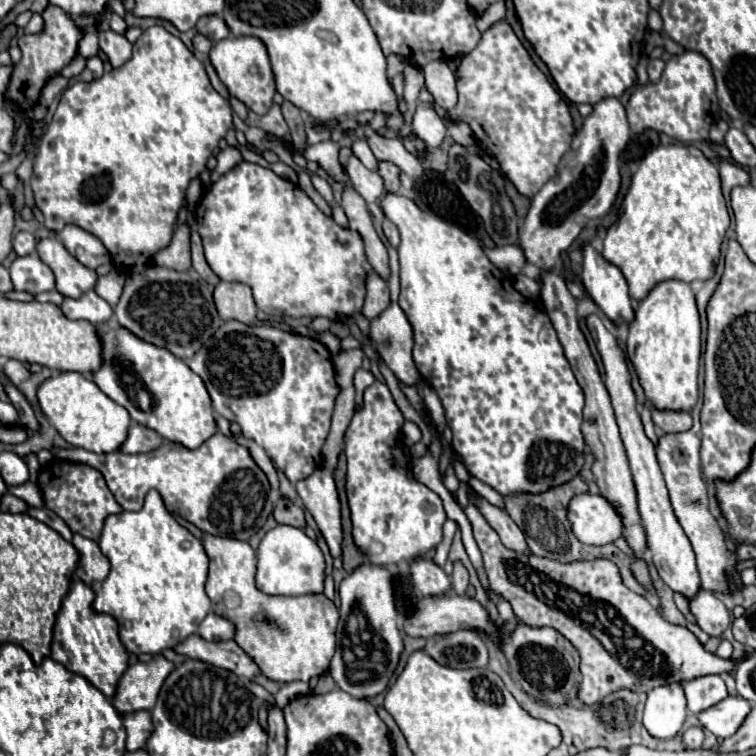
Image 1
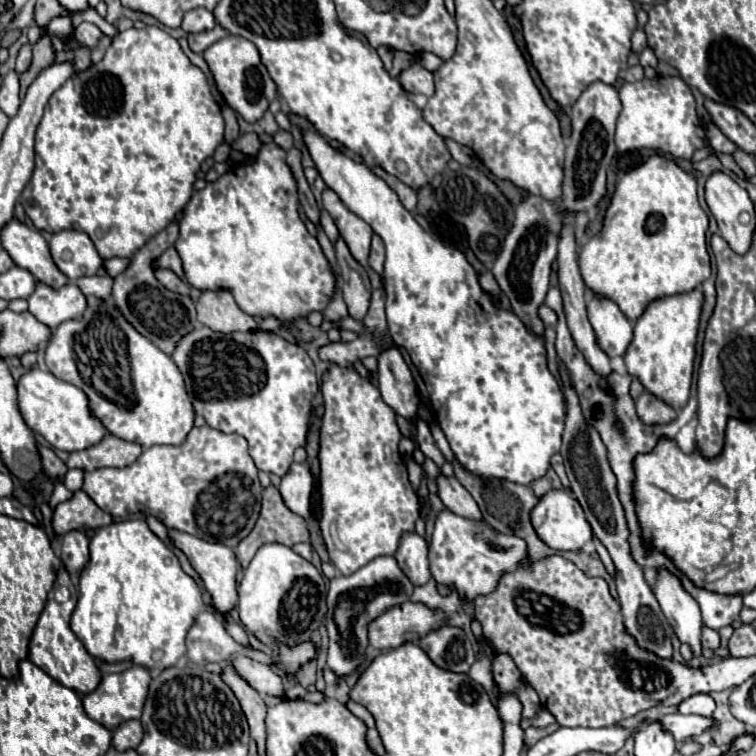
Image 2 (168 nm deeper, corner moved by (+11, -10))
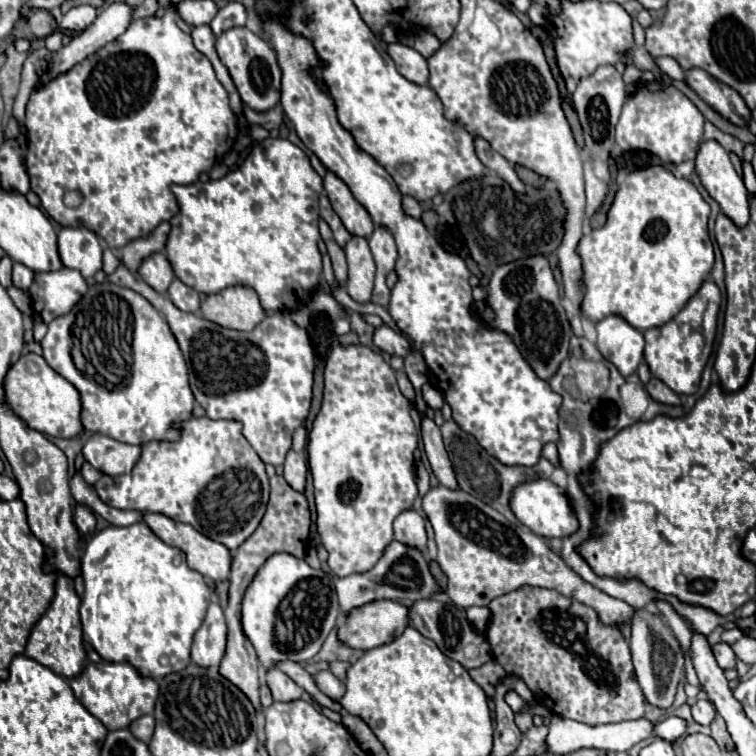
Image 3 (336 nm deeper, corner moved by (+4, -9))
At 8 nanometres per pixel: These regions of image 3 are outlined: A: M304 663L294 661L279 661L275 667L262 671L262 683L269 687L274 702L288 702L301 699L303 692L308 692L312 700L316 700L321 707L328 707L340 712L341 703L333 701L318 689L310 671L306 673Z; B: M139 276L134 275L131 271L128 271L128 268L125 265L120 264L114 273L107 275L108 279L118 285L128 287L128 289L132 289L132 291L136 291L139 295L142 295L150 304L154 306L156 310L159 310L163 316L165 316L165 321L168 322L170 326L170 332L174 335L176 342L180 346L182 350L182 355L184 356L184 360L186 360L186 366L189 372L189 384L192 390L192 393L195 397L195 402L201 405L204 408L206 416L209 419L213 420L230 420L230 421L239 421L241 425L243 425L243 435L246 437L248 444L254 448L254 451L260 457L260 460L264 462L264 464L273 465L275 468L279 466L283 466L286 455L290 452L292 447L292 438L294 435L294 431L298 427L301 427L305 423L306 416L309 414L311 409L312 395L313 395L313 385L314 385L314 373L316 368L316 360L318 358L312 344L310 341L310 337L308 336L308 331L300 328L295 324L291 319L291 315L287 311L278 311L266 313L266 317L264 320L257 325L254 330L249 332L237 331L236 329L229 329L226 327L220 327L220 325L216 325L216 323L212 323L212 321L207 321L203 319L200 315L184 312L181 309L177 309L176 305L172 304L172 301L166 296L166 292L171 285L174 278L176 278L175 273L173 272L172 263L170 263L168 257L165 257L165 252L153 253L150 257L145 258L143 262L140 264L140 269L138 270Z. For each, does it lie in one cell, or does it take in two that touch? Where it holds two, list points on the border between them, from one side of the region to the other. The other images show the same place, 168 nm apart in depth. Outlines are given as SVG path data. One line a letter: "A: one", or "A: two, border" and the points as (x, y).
A: two, border (276, 665), (289, 677), (303, 691)
B: two, border (138, 277), (156, 291), (165, 295)

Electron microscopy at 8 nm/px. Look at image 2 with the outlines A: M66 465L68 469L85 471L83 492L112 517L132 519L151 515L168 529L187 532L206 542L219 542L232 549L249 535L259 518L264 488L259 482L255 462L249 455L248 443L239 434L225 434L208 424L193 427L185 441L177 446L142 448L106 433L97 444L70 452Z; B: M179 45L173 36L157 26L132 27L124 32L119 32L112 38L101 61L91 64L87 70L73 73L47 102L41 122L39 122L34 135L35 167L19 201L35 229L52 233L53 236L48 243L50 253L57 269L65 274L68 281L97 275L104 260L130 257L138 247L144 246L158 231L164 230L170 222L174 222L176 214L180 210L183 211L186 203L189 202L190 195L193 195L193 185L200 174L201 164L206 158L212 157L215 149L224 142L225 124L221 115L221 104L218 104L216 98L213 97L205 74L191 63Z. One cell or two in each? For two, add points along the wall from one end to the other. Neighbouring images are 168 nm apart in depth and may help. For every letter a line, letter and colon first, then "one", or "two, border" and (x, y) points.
A: two, border (143, 448), (131, 463), (123, 467), (105, 466), (85, 471)
B: two, border (52, 233), (67, 228), (83, 231), (103, 260)

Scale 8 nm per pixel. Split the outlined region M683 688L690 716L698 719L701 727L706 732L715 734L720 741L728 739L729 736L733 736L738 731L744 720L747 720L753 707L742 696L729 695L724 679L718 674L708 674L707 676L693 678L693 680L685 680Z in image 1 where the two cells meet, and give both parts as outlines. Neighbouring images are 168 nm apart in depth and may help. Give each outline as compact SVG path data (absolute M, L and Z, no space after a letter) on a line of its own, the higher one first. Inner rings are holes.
M708 674L707 676L693 678L693 680L685 680L683 688L687 709L692 717L708 711L708 708L712 708L712 706L724 700L726 696L729 696L726 683L718 674Z
M730 694L695 718L706 732L712 732L721 741L738 731L744 720L747 720L752 707L753 705L742 696Z

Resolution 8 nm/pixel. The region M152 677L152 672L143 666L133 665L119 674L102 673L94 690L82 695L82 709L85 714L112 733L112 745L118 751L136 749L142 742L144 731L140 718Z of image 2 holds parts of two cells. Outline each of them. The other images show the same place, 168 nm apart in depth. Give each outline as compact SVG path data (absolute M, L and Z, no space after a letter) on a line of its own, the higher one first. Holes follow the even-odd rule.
M133 665L119 674L102 673L94 690L82 695L82 709L89 718L105 726L110 733L114 733L122 722L142 718L152 677L152 672L137 665Z
M140 719L122 722L112 733L112 745L118 751L136 749L144 735Z

